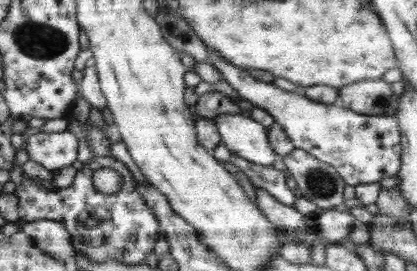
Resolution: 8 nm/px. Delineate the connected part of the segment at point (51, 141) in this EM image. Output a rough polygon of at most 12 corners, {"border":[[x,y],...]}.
{"border":[[68,129],[26,137],[29,160],[58,171],[77,161]]}

